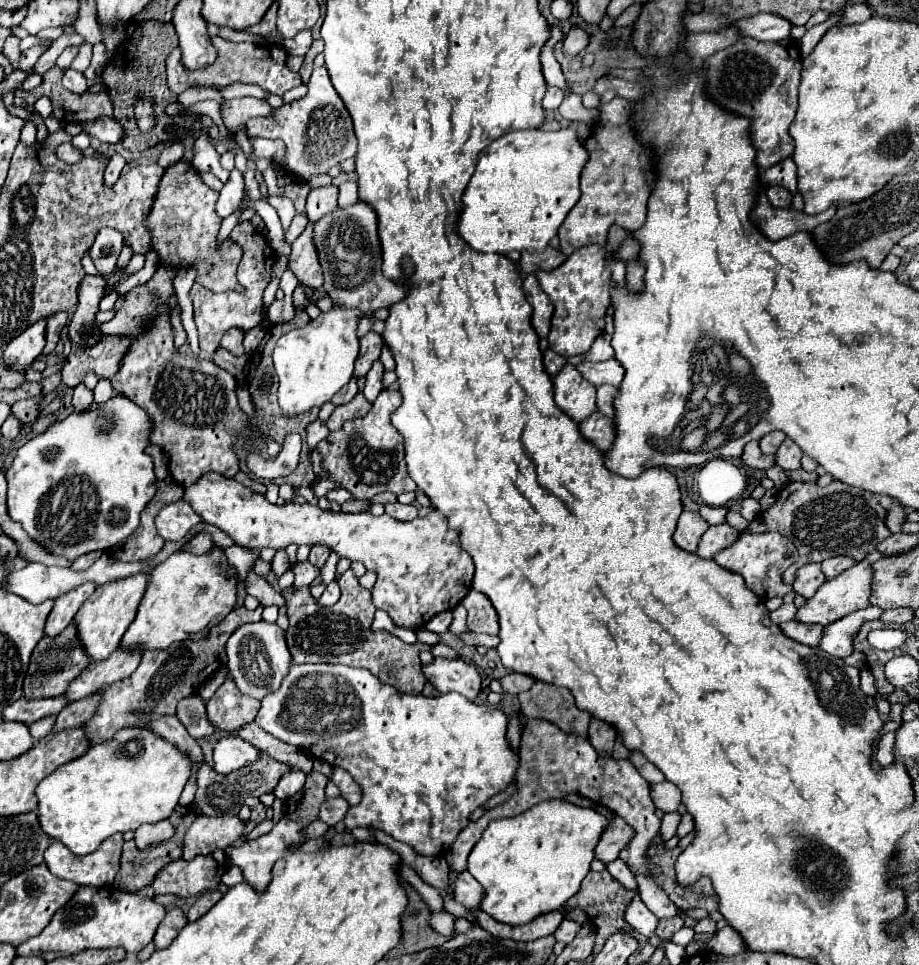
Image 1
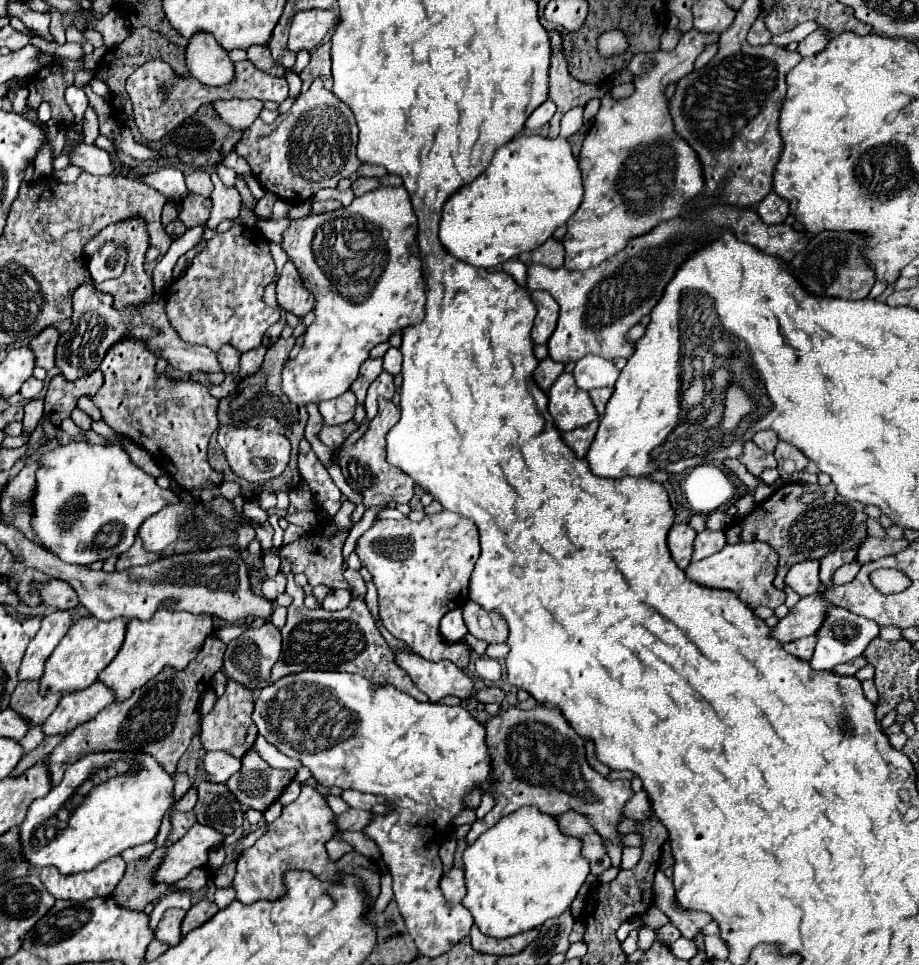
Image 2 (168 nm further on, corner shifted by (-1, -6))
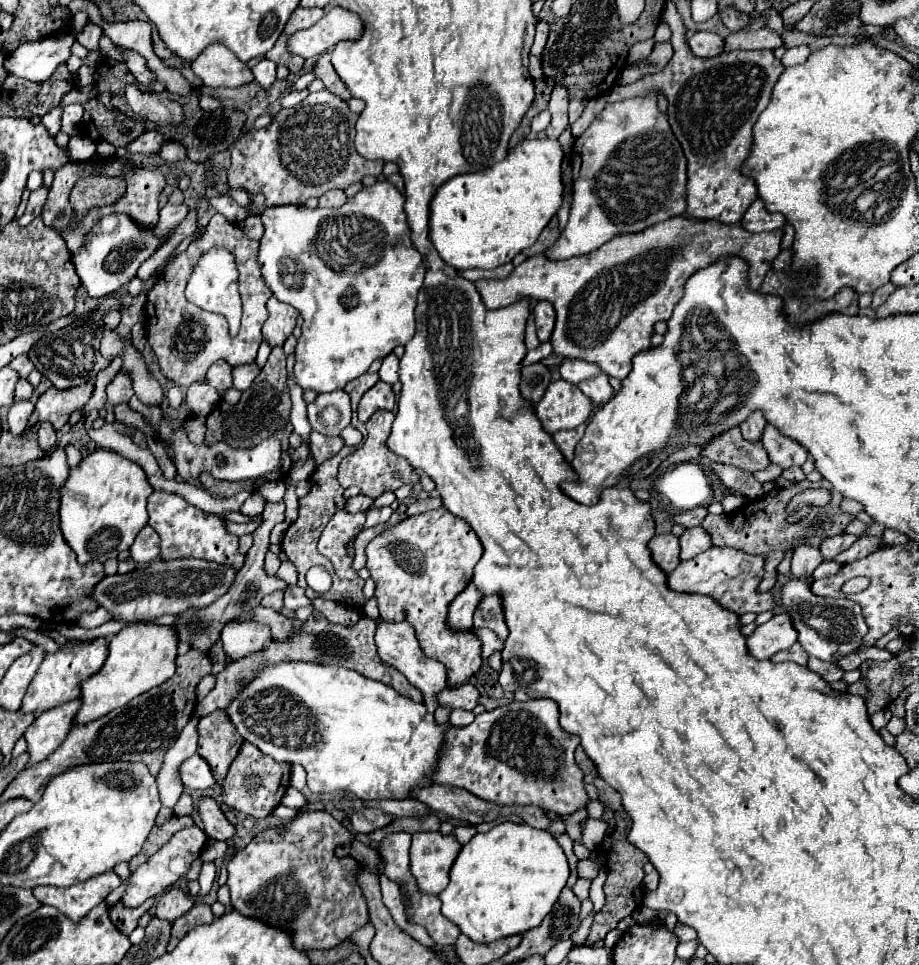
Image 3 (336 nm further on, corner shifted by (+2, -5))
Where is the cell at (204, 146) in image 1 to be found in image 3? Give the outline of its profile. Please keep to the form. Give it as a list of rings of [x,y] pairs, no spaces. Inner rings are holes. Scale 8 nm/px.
[[[216,213],[208,223],[206,233],[200,239],[196,239],[194,243],[190,243],[190,247],[184,253],[180,253],[172,263],[168,263],[164,273],[156,279],[156,283],[148,291],[146,323],[148,323],[148,343],[154,351],[154,355],[158,357],[160,371],[166,379],[174,381],[180,387],[190,387],[192,383],[202,381],[206,377],[208,367],[212,363],[216,363],[218,359],[228,361],[232,367],[238,367],[244,363],[254,363],[258,347],[262,343],[260,331],[262,331],[264,321],[268,319],[266,301],[272,295],[270,289],[264,287],[264,281],[260,277],[256,249],[258,249],[256,241],[246,239],[244,233],[234,223],[230,223],[226,217]],[[210,247],[226,247],[228,251],[232,251],[236,255],[236,265],[240,271],[240,297],[242,297],[242,305],[244,305],[242,327],[236,335],[228,333],[228,323],[222,315],[208,313],[184,297],[184,287],[186,287],[186,281],[188,281],[196,261]]]

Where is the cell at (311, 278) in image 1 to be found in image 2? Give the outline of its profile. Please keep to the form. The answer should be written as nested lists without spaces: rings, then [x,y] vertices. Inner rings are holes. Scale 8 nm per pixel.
[[[291,262],[285,264],[277,280],[277,302],[285,310],[291,310],[295,316],[305,316],[315,308],[315,298],[311,292],[307,292],[303,276],[299,276],[299,270],[295,270]]]

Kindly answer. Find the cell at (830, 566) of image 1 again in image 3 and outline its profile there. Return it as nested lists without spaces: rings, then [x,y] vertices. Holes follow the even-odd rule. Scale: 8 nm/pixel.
[[[848,533],[824,539],[824,543],[820,545],[820,551],[822,551],[822,557],[824,557],[824,561],[830,561],[830,559],[834,559],[838,553],[842,553],[844,549],[848,549],[848,547],[850,547],[850,545],[852,545],[856,539],[858,539],[856,535],[848,535]]]

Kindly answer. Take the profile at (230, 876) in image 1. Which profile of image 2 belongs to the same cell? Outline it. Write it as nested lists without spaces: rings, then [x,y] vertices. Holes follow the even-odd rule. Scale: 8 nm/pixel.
[[[227,886],[227,888],[217,888],[215,890],[215,902],[219,904],[219,908],[229,906],[229,902],[235,900],[235,888]]]

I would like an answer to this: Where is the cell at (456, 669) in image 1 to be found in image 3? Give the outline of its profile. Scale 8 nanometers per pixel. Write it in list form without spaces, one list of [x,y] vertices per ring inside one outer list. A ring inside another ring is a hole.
[[[380,619],[378,621],[378,627],[376,627],[376,647],[378,647],[378,655],[380,659],[384,659],[384,663],[396,667],[402,675],[408,677],[408,681],[418,687],[422,693],[424,693],[424,705],[430,713],[436,711],[438,707],[438,701],[436,701],[436,695],[448,687],[446,683],[446,667],[436,663],[434,659],[428,659],[422,655],[420,647],[418,647],[418,639],[414,635],[414,627],[410,623],[392,623],[392,621],[384,621]]]

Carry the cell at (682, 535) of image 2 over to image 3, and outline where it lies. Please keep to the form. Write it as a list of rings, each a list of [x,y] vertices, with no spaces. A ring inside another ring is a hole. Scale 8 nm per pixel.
[[[656,535],[650,539],[648,549],[652,553],[654,563],[664,571],[670,573],[676,569],[676,565],[680,563],[680,545],[678,545],[678,537],[674,535]]]

